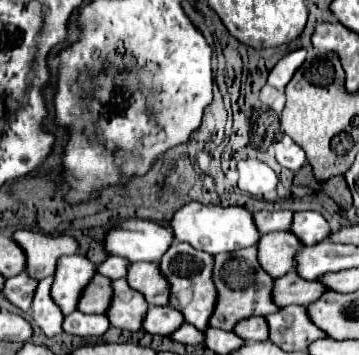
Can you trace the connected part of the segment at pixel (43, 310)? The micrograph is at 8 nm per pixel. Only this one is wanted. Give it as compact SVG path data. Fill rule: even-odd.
M44 278L38 282L32 302L32 316L46 336L56 336L62 334L64 316L60 308L54 304L54 300L50 298L50 286L52 286L52 278Z

